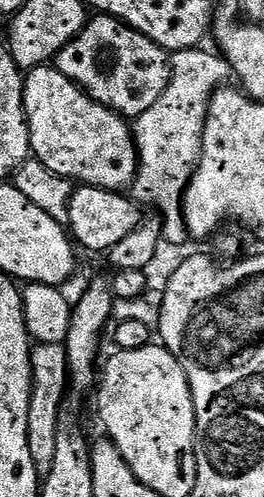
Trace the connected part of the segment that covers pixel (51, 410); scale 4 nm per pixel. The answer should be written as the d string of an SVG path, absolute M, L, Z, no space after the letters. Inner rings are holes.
M39 341L30 350L30 410L28 411L28 447L32 447L32 463L36 463L39 474L46 474L52 471L52 459L56 459L56 435L60 418L63 416L62 400L68 394L70 372L68 371L68 355L63 343L48 343Z

